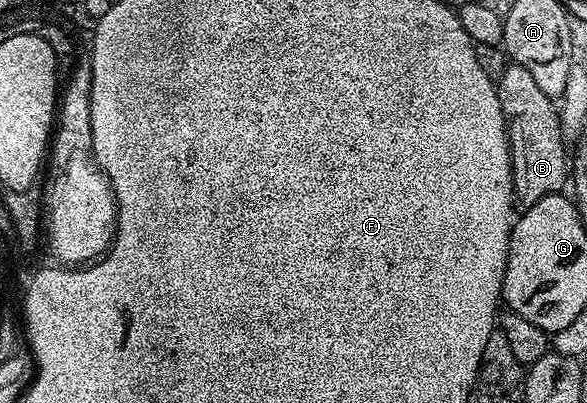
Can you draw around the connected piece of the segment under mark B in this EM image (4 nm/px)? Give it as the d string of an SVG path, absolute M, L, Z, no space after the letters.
M510 64L506 72L502 72L502 80L496 83L498 100L502 104L504 123L508 125L508 148L512 152L512 196L517 211L529 210L542 196L561 193L570 182L570 154L566 149L564 133L560 127L560 112L557 103L534 81L534 76L526 72L526 68Z

